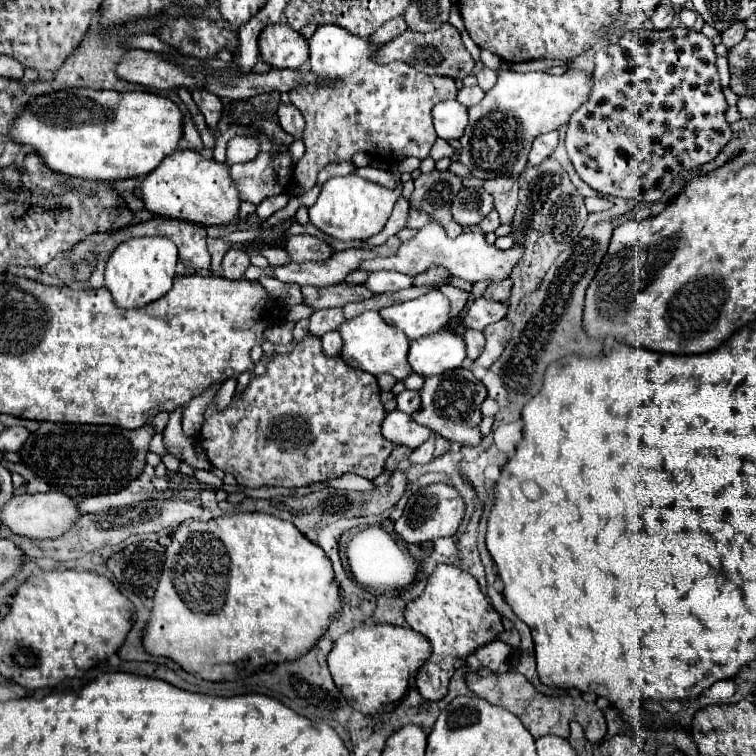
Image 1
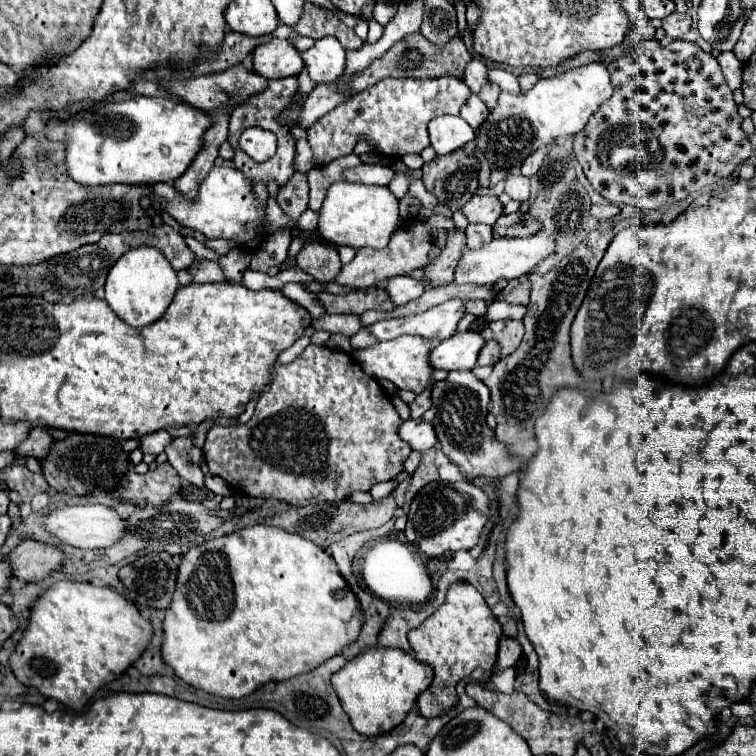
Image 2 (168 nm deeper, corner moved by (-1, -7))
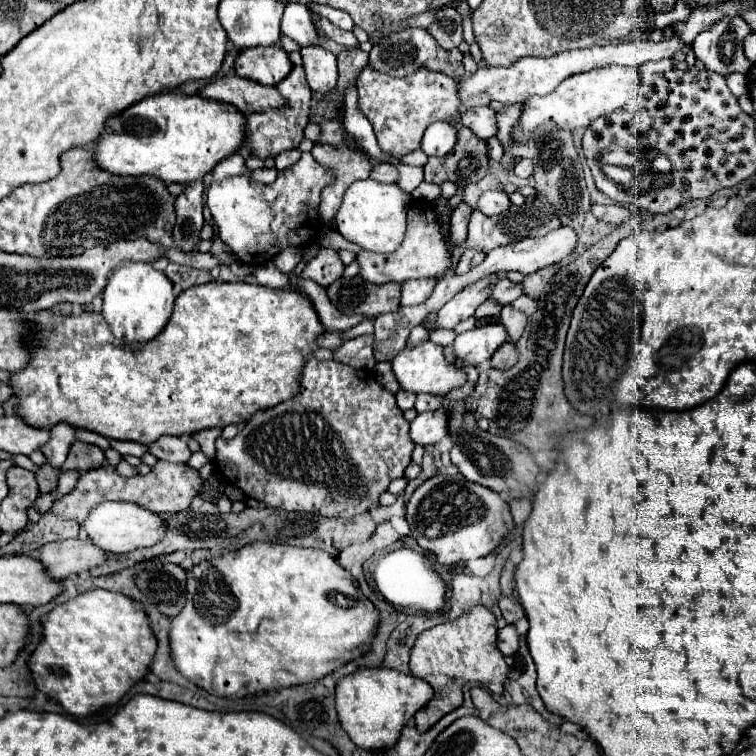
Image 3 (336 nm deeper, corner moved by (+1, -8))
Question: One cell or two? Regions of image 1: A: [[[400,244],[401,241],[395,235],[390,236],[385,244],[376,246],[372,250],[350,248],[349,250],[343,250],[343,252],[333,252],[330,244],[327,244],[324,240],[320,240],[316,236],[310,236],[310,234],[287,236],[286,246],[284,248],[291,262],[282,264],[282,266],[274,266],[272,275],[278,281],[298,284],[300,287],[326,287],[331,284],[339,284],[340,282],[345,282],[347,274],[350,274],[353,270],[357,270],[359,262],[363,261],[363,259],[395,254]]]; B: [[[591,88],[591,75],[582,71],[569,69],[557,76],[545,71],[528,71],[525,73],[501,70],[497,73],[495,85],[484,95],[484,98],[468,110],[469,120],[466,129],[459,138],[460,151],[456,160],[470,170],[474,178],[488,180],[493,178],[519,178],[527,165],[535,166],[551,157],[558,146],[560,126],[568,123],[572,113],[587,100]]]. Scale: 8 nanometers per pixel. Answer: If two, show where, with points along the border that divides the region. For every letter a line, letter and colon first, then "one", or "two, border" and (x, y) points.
A: two, border (333, 253), (323, 260), (291, 261)
B: two, border (557, 130), (553, 129), (543, 132), (531, 143), (531, 148), (527, 155), (528, 163)

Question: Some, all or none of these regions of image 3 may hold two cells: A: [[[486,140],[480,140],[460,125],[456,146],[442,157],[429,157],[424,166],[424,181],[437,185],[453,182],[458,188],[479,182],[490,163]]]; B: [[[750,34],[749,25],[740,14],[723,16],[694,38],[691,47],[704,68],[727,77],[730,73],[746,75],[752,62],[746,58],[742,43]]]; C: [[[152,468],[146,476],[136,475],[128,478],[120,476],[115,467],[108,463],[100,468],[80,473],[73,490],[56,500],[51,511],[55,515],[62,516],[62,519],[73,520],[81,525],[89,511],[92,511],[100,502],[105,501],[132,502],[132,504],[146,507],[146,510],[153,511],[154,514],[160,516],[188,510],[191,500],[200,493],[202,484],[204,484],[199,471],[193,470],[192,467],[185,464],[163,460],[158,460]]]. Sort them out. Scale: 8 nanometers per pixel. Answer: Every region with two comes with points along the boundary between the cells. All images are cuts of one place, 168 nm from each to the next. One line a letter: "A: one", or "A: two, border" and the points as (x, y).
A: one
B: one
C: one

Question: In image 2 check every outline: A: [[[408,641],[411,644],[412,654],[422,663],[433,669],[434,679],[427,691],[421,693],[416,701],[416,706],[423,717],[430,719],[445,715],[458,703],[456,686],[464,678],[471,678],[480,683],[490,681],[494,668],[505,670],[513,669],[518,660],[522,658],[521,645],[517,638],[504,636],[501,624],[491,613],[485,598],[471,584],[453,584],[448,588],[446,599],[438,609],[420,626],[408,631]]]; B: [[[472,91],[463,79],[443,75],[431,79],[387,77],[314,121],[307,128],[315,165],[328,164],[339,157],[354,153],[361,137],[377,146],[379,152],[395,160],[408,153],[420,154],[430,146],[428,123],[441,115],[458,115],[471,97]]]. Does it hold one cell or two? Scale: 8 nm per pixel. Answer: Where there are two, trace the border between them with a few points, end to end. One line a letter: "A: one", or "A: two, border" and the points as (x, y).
A: two, border (503, 636), (498, 640), (496, 667)
B: one

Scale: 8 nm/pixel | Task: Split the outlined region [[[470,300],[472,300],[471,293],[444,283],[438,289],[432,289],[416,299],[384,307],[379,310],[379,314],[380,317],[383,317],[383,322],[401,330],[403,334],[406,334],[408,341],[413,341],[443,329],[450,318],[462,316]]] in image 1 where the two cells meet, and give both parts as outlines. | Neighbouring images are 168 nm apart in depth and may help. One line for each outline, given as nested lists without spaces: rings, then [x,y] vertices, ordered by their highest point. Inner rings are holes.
[[[448,283],[442,284],[438,290],[440,290],[440,293],[449,301],[449,316],[451,318],[462,316],[462,313],[465,311],[465,307],[467,307],[470,300],[472,300],[471,293],[466,292],[464,289],[450,286]]]
[[[438,289],[416,299],[395,303],[379,310],[383,322],[401,330],[408,341],[429,336],[443,329],[451,318],[450,304]]]

